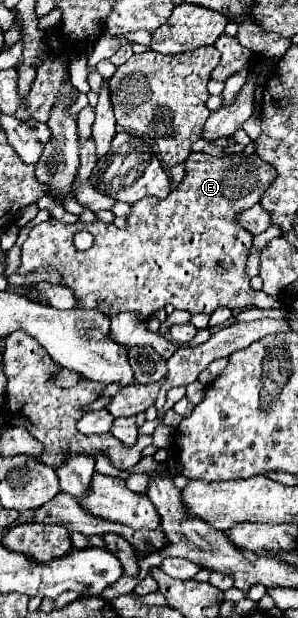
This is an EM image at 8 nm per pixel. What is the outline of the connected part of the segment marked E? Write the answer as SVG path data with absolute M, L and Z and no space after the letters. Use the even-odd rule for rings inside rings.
M202 151L190 153L190 155L188 155L188 161L186 161L186 177L184 177L182 185L180 185L178 189L174 189L166 199L144 197L142 201L138 201L138 203L132 207L132 215L128 217L128 225L126 225L124 229L118 229L116 225L108 225L108 223L102 223L102 221L94 221L94 223L82 223L82 221L78 221L78 223L74 223L74 225L68 225L68 223L62 223L62 221L58 221L58 219L54 219L54 217L50 217L48 221L36 225L36 227L30 231L28 239L24 241L24 249L20 249L18 275L28 275L28 273L36 271L38 267L52 267L52 269L56 269L56 271L62 275L62 283L60 283L60 285L68 287L68 289L74 293L74 297L78 299L78 309L94 309L94 311L100 311L100 313L104 313L104 315L108 315L108 317L114 317L114 315L118 315L118 313L122 313L122 311L136 311L136 313L140 315L138 321L148 321L156 309L162 309L162 307L168 305L168 303L172 303L176 309L186 309L186 311L190 311L190 313L208 313L208 315L210 315L214 309L218 309L220 305L222 305L222 307L228 307L228 309L250 309L250 307L278 309L278 307L282 307L282 301L280 301L278 297L270 297L270 295L264 293L264 291L254 291L254 289L250 287L250 277L244 275L244 271L246 271L246 259L248 259L248 253L250 253L252 245L250 245L250 235L248 235L248 231L244 231L244 227L240 227L240 225L236 223L236 215L240 215L240 211L244 211L244 209L256 205L256 203L262 199L262 193L264 193L264 191L270 187L270 183L274 181L274 177L276 177L276 169L274 169L272 165L264 163L258 155L246 157L246 155L232 155L232 153L228 153L228 155L222 155L222 157L214 157L214 155L208 155L208 153L202 153ZM78 231L88 231L88 233L94 235L94 245L92 245L88 251L78 251L78 249L72 245L72 237L74 237L74 233L78 233Z

